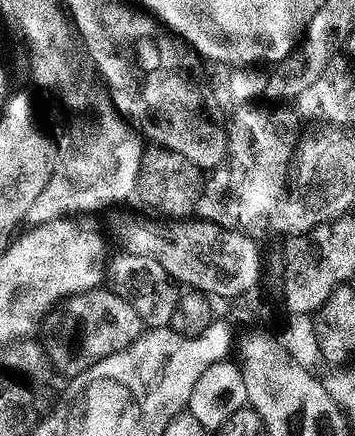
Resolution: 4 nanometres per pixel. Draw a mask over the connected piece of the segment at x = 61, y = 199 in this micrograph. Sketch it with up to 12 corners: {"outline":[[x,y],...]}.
{"outline":[[117,113],[71,128],[33,225],[133,199],[143,154]]}

